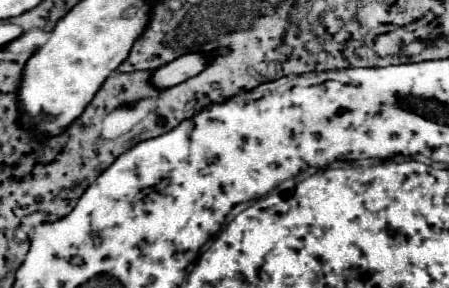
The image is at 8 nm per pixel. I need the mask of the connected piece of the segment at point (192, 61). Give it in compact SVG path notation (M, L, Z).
M183 54L181 58L175 58L173 62L157 68L151 80L159 90L171 88L175 84L185 82L187 78L201 74L201 70L205 70L205 62L209 62L205 54Z

